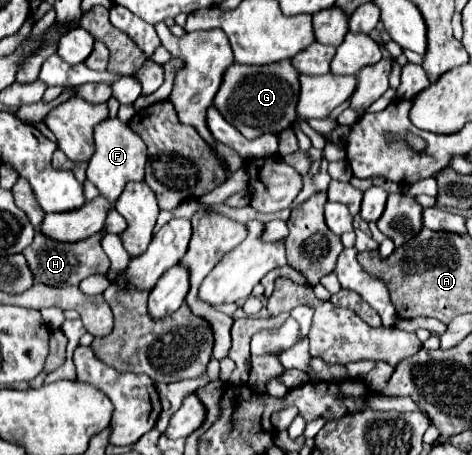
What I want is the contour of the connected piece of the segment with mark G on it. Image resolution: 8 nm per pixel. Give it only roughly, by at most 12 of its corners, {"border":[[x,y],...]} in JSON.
{"border":[[290,59],[232,63],[214,107],[246,139],[282,133],[300,93]]}

